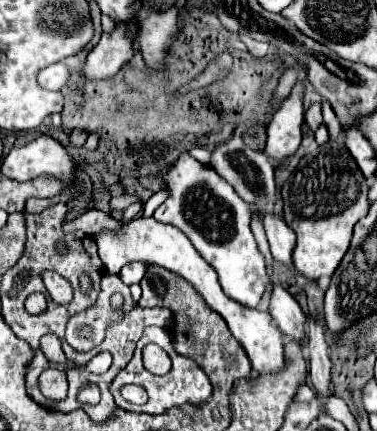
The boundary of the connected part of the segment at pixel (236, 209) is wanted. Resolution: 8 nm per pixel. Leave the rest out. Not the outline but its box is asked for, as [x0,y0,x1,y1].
[153,153,271,307]

